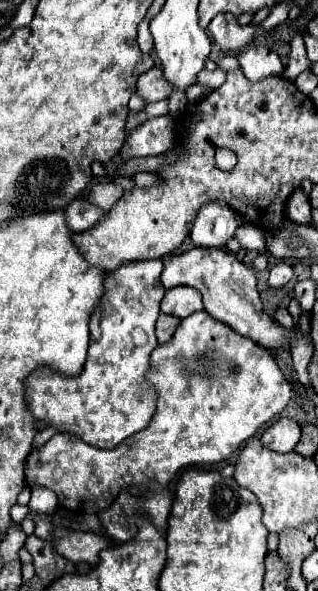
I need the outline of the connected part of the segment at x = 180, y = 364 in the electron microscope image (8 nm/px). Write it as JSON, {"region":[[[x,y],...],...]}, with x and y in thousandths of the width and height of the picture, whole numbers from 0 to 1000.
{"region":[[[642,525],[579,538],[541,575],[503,582],[472,599],[472,623],[453,640],[497,667],[491,697],[453,728],[415,734],[352,761],[283,755],[252,738],[189,731],[94,765],[82,778],[82,819],[157,826],[176,832],[189,856],[208,863],[308,870],[371,843],[390,822],[409,836],[434,836],[440,826],[472,816],[522,826],[535,812],[591,788],[667,788],[717,778],[761,748],[792,741],[836,714],[881,701],[918,670],[912,646],[899,646],[862,602],[836,589],[774,569],[755,569]]]}

